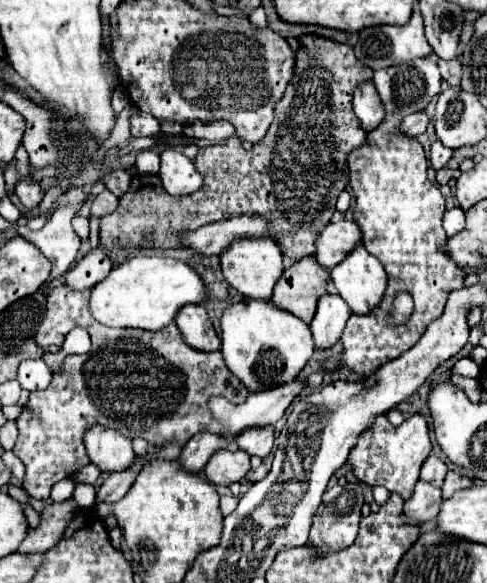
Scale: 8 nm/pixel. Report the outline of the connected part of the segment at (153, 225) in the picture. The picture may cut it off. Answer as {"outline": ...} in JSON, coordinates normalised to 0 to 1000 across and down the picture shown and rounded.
{"outline":[[[620,62],[616,86],[608,89],[608,123],[595,137],[579,172],[567,178],[563,209],[534,247],[505,261],[485,233],[472,233],[460,247],[427,250],[407,257],[398,268],[398,285],[419,302],[419,316],[407,329],[390,336],[349,336],[333,319],[316,319],[320,302],[279,298],[267,326],[246,340],[242,357],[209,370],[205,377],[205,415],[226,425],[234,453],[255,449],[271,429],[292,425],[296,408],[324,408],[324,425],[353,425],[353,398],[361,395],[407,395],[431,381],[452,381],[485,374],[497,367],[534,367],[563,384],[563,412],[575,419],[579,436],[595,446],[616,446],[645,432],[645,412],[653,398],[669,391],[682,367],[690,364],[690,340],[715,319],[715,281],[710,268],[727,250],[747,247],[752,226],[735,213],[723,189],[723,161],[743,137],[760,137],[764,120],[752,117],[715,75],[694,75],[657,62]]]}

